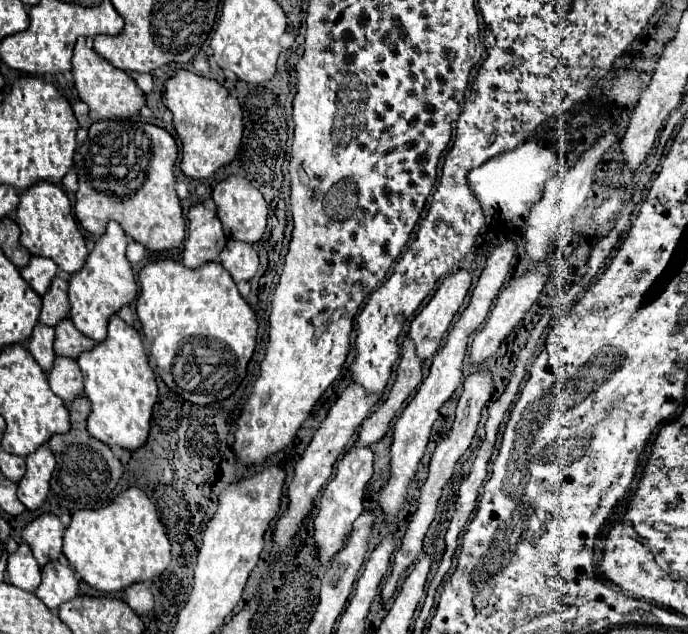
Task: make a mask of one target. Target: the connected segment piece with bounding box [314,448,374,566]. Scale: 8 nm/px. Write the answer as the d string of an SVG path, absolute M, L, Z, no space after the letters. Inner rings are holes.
M352 448L344 454L344 458L336 466L336 476L330 480L330 484L324 488L320 496L320 506L318 506L318 516L314 520L316 534L314 540L318 544L318 560L320 564L330 564L332 556L342 548L344 538L350 536L350 528L354 520L362 514L364 510L364 488L368 480L372 478L372 462L374 454L370 448Z

